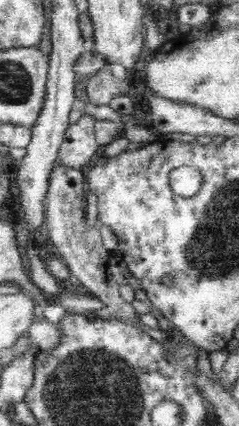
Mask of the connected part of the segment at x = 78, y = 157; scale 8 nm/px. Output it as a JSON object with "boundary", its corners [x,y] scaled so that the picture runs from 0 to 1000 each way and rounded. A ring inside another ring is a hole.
{"boundary":[[[347,268],[314,293],[276,305],[243,354],[243,383],[314,399],[372,383],[414,343],[402,331],[397,293],[402,279],[389,270]]]}

